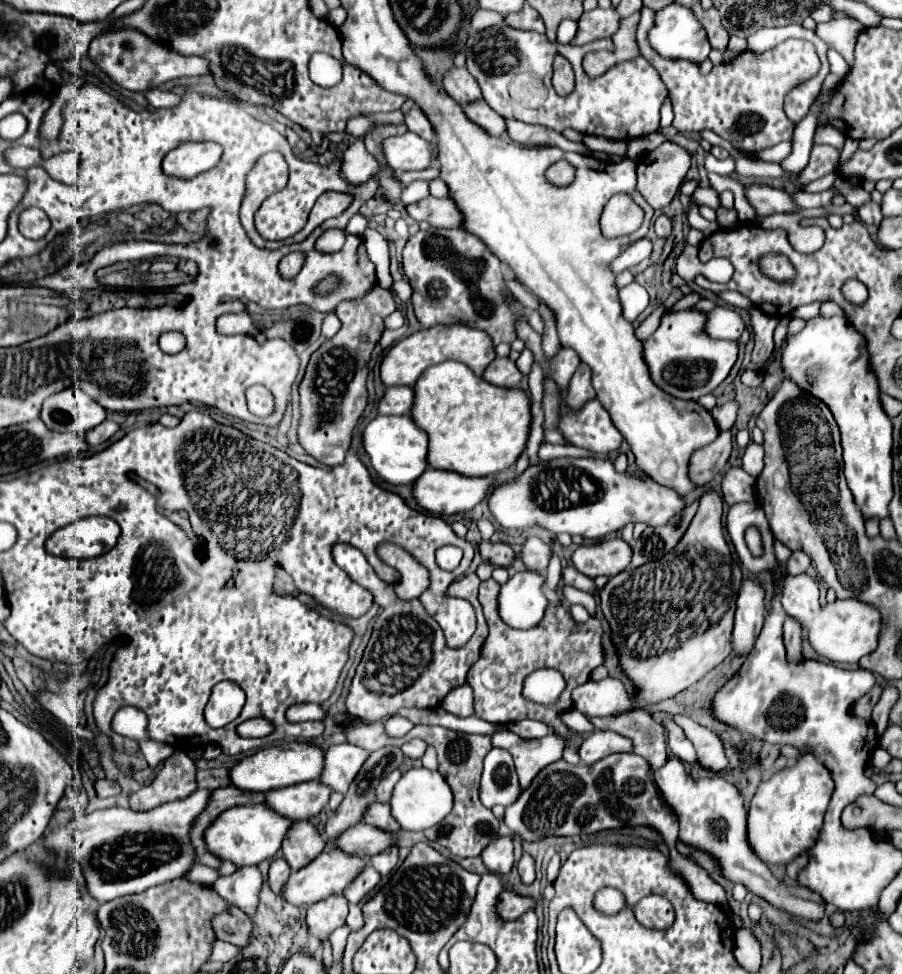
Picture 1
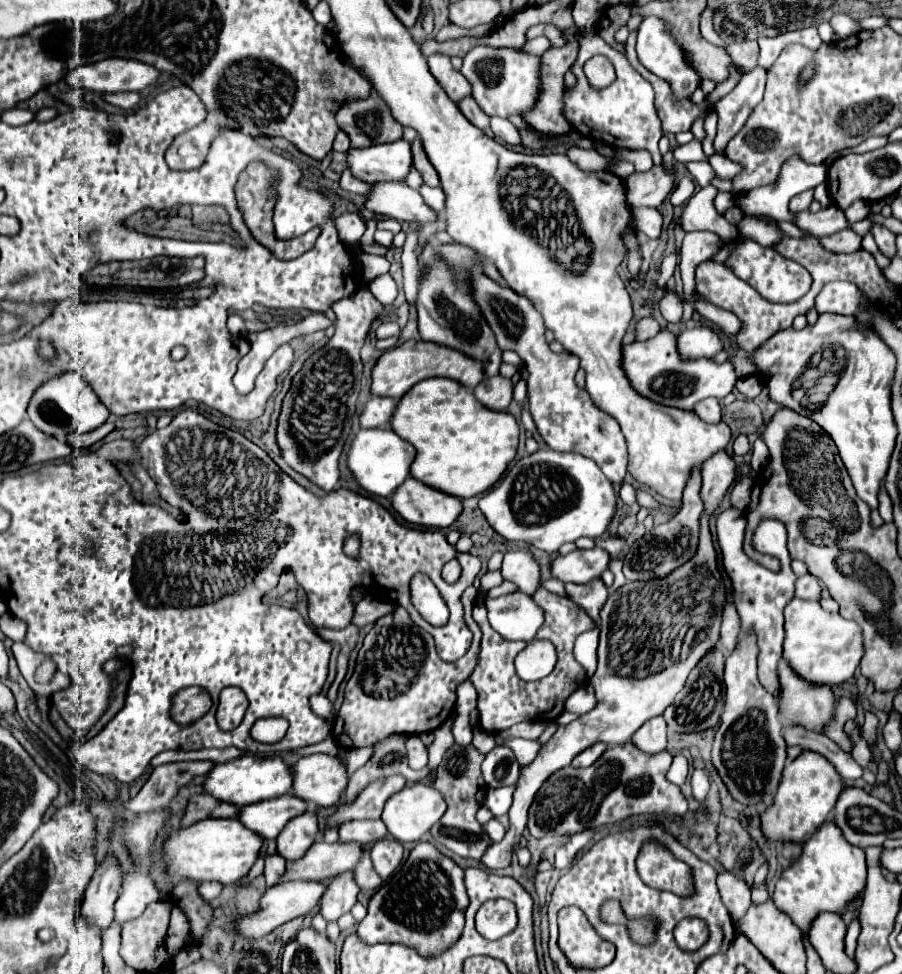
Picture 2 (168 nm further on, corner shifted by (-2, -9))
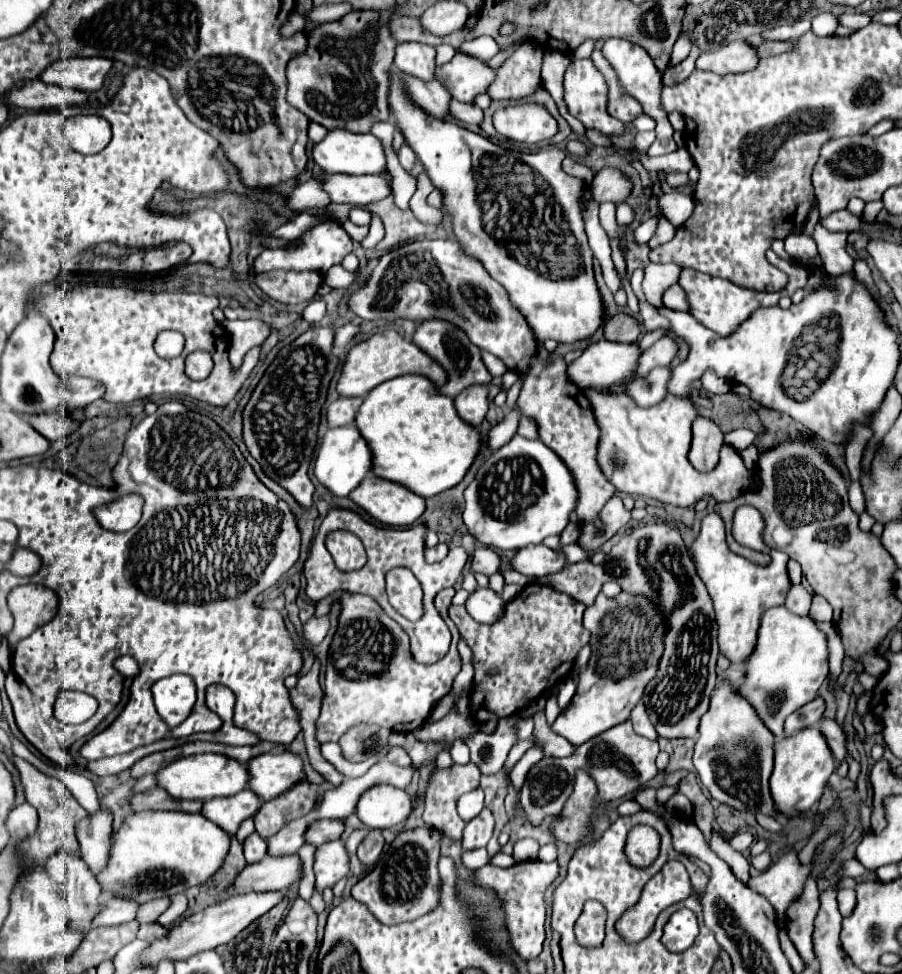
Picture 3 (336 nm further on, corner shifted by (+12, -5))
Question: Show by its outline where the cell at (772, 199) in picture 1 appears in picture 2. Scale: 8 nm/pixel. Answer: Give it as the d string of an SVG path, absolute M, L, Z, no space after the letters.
M834 206L820 210L818 214L812 214L806 210L806 212L798 212L796 216L798 216L796 218L798 228L808 230L814 236L828 236L828 234L836 234L840 230L850 228L850 222L846 220L844 212L840 208L834 208Z

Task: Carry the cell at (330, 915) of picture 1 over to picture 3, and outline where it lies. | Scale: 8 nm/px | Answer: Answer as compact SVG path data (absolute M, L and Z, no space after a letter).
M342 840L318 846L314 874L316 874L316 892L320 894L348 874L348 854L344 850Z

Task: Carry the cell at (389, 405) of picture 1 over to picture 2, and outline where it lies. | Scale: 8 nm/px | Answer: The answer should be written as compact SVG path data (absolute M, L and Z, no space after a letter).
M372 398L362 414L360 414L360 426L362 428L382 428L388 426L390 416L392 416L392 408L398 404L398 400L394 398Z

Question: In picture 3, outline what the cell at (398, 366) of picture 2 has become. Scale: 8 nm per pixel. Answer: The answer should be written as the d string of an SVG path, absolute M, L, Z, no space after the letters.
M382 330L378 334L372 334L368 340L356 344L350 352L348 358L342 366L342 376L338 380L338 394L340 396L358 396L364 398L368 392L372 392L376 386L380 386L386 380L392 380L396 376L404 376L404 374L422 374L426 378L430 378L438 388L446 384L446 374L444 368L440 368L436 364L436 360L432 360L432 356L424 354L424 350L416 348L414 342L406 340L404 336L400 336L396 330Z

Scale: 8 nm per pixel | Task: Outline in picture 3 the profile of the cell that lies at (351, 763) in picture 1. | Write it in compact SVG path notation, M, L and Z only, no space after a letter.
M278 752L278 754L262 754L248 762L250 790L254 790L260 800L272 800L300 780L306 780L304 762L294 752Z

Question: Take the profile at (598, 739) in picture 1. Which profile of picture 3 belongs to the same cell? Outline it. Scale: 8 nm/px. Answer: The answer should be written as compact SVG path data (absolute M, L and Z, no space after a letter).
M536 712L534 716L534 736L538 738L538 744L542 744L544 748L544 756L554 756L554 758L564 758L564 756L572 756L574 748L566 738L550 732L550 726L546 724L544 712Z

